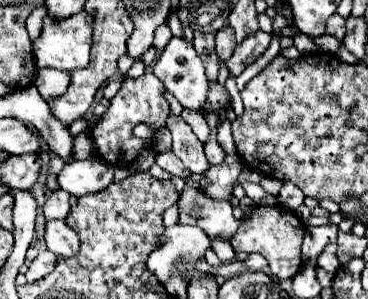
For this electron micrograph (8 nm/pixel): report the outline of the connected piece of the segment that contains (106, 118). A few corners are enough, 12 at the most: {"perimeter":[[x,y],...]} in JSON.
{"perimeter":[[150,70],[126,78],[88,130],[114,168],[132,164],[146,140],[140,122],[166,126],[170,104]]}

